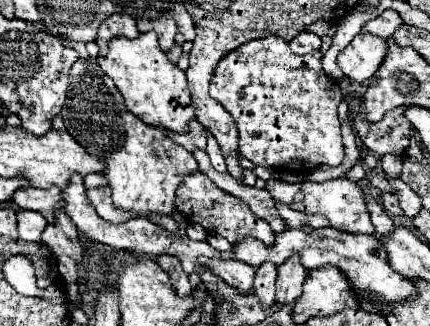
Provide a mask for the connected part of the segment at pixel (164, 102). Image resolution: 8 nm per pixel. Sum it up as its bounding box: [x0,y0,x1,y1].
[97,31,195,133]

